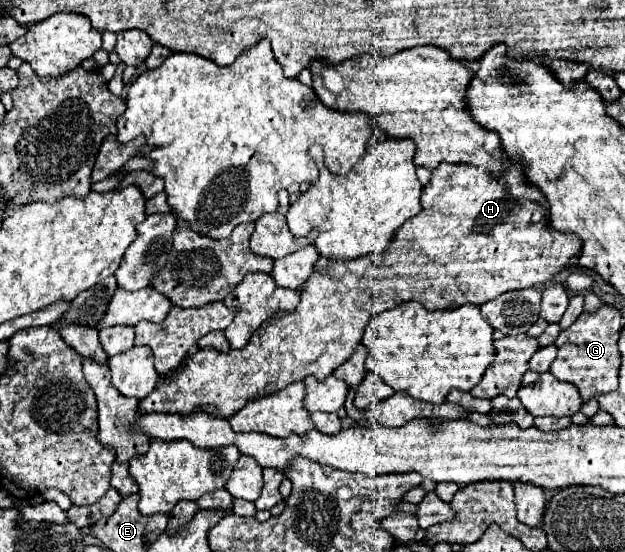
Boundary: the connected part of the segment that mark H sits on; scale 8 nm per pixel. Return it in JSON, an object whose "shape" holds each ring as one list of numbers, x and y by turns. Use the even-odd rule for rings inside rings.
{"shape":[[520,162,508,164,510,166,500,180,490,178,470,164,440,164,422,190,422,210,396,232,392,246,384,254,370,254,352,262,330,260,326,272,314,272,302,286,302,300,294,312,274,314,254,332,248,346,242,350,232,348,228,354,222,354,212,348,200,348,196,354,188,354,166,380,156,384,148,398,140,400,140,414,166,412,186,416,192,412,208,412,210,416,230,418,242,410,248,400,274,394,292,382,300,382,304,376,314,376,316,380,330,376,352,356,368,322,384,310,410,300,420,302,426,310,448,310,464,304,480,306,508,290,534,288,548,282,580,252,582,242,574,234,558,234,548,222,544,204,514,198,510,194,510,186,526,184,526,178]]}

